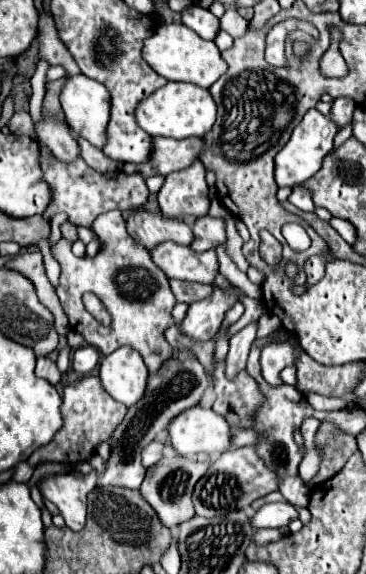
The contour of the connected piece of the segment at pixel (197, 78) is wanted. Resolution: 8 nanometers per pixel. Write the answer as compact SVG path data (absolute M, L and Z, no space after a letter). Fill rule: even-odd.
M177 22L163 24L149 38L145 38L143 58L163 78L173 80L173 82L191 82L191 84L197 84L201 88L209 88L227 70L227 64L221 58L219 48L215 46L215 42L207 42L207 40L199 38L185 24L177 24Z

